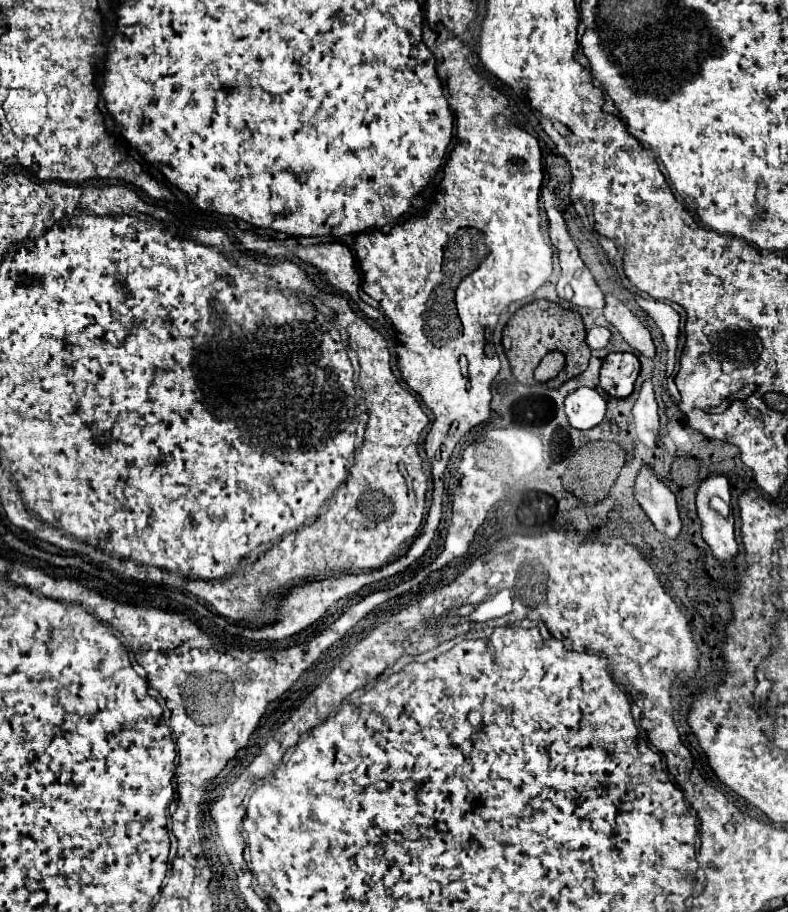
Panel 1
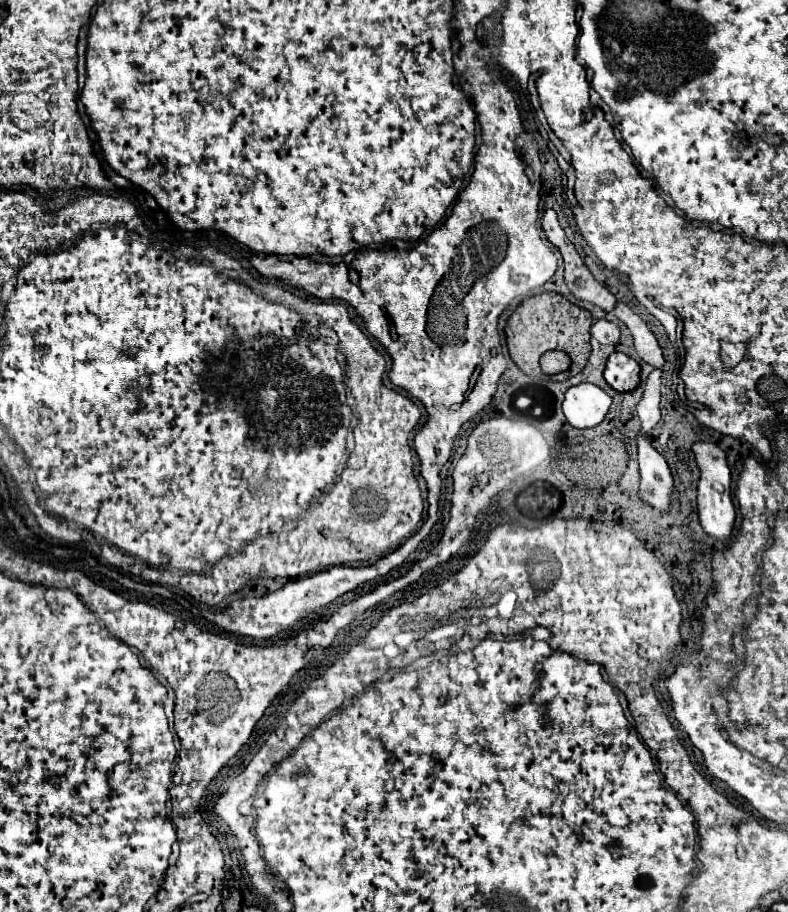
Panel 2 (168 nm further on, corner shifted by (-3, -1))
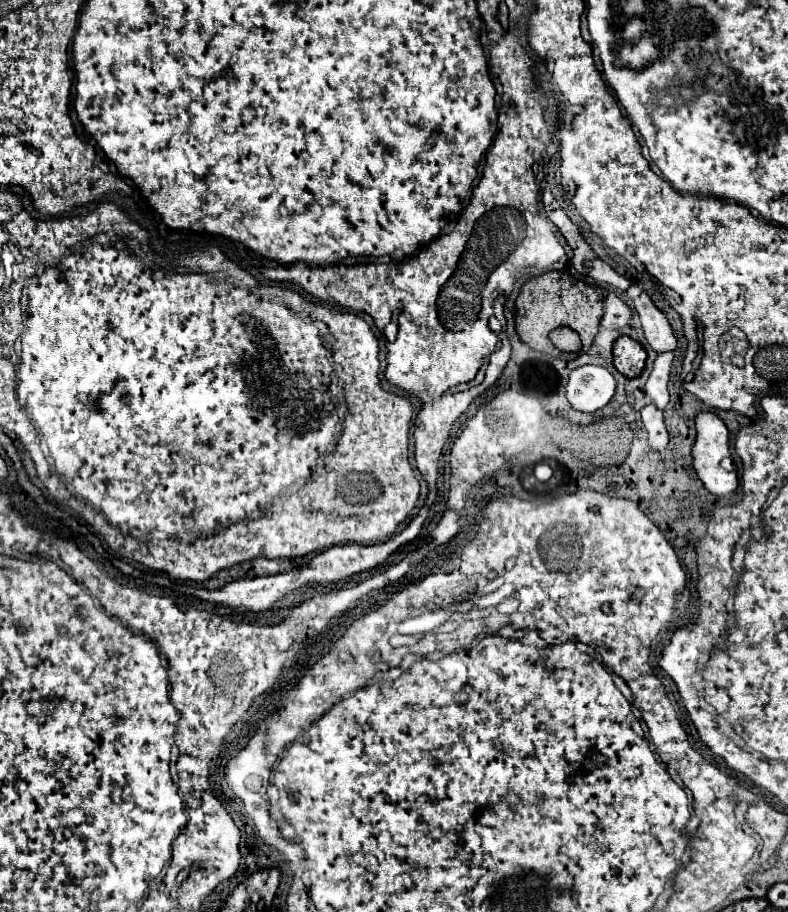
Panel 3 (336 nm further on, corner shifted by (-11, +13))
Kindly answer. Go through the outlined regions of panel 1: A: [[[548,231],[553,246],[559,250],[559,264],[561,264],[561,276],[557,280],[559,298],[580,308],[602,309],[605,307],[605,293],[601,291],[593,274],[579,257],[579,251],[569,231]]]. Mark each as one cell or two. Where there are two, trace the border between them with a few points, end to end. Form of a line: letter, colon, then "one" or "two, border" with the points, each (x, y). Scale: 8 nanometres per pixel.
A: one

